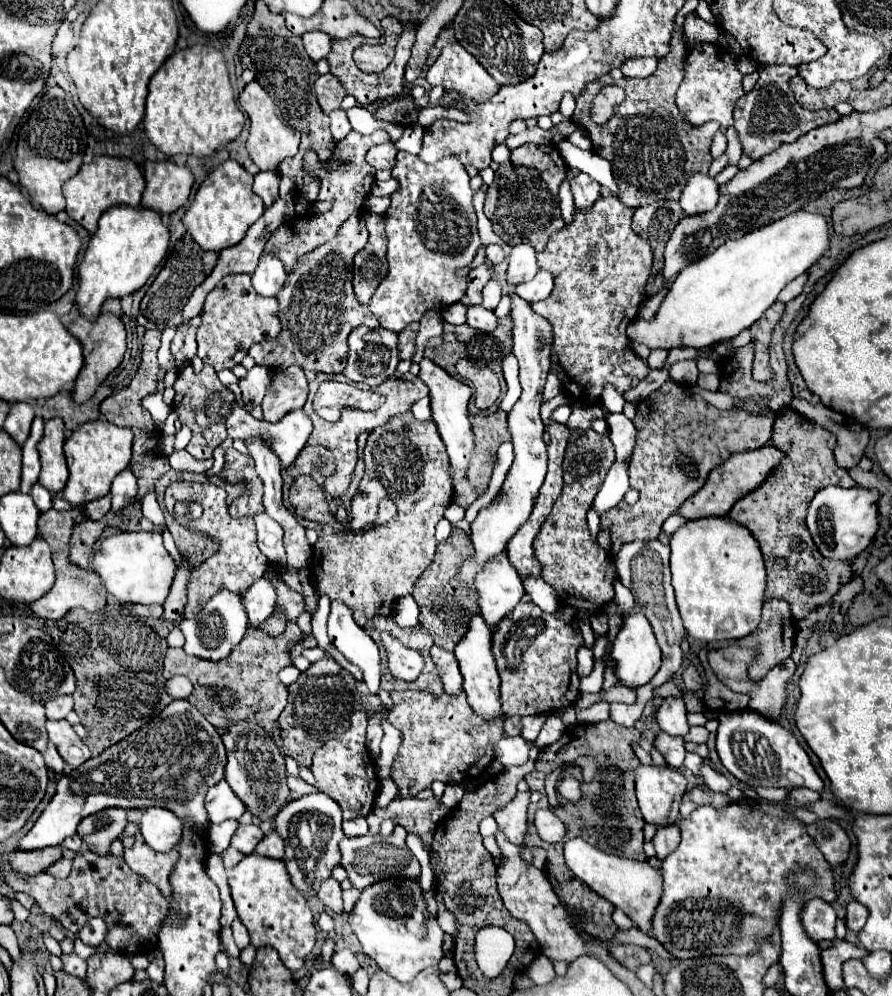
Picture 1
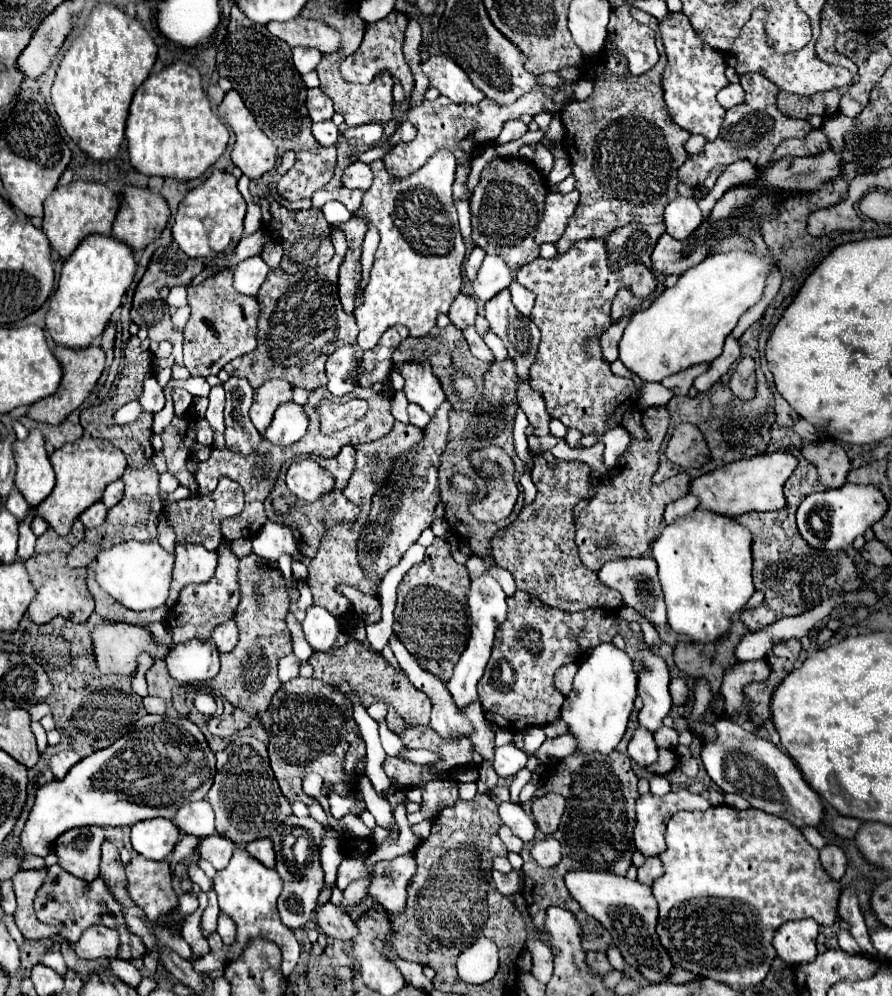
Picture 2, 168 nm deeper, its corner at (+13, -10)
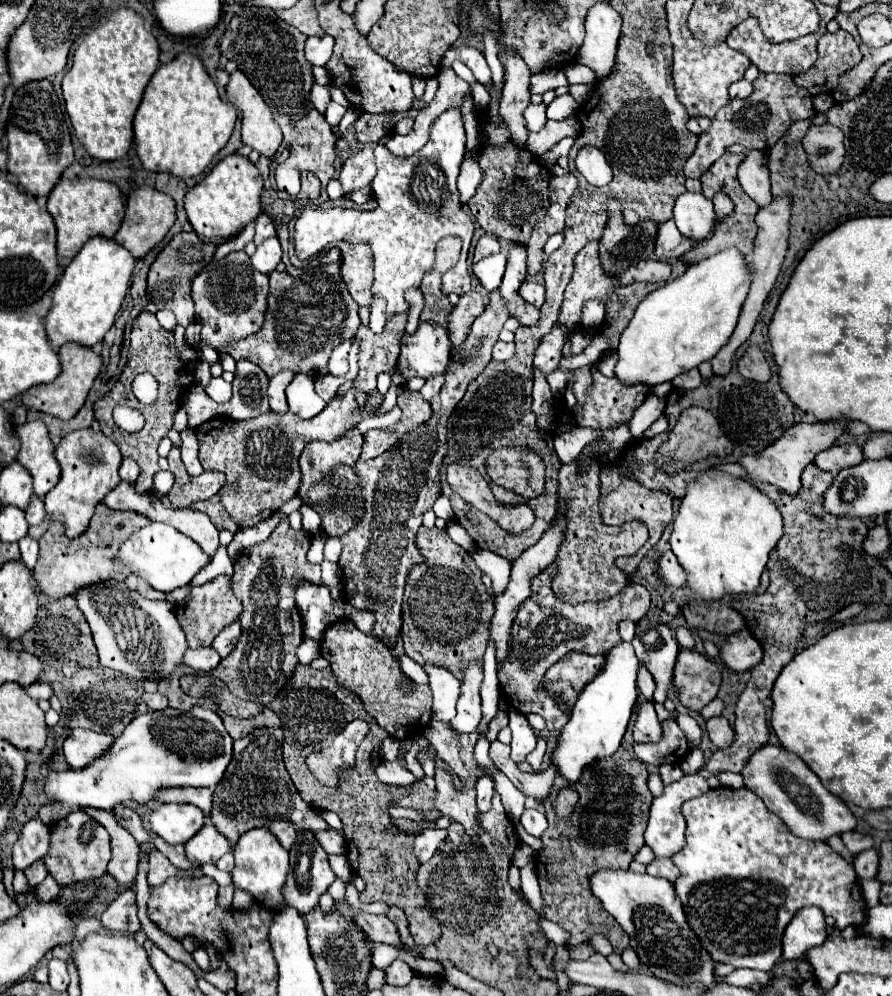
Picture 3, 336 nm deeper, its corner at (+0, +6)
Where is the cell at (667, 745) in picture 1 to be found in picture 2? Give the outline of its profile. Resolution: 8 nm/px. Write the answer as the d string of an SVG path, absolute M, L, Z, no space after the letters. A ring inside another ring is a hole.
M638 726L634 730L634 736L628 744L628 756L638 764L638 766L648 766L658 760L658 746L652 738L652 732L646 728Z

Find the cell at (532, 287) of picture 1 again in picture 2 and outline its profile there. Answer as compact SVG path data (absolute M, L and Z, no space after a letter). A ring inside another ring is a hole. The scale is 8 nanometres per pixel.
M518 282L510 284L510 292L512 292L512 302L518 308L518 312L524 316L530 316L532 308L534 308L534 294L528 292L528 288L520 286Z

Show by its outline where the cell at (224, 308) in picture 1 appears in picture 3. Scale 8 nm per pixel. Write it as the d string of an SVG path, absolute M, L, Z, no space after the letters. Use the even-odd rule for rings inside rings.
M231 252L217 264L203 270L193 280L193 302L195 302L195 322L201 324L201 340L213 348L225 348L233 340L243 340L263 326L263 316L267 308L269 278L253 270L249 256L241 252Z

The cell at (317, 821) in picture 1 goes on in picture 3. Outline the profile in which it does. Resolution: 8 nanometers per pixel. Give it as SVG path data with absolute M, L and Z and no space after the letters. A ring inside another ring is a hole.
M299 830L299 832L297 832L297 840L293 842L293 848L291 848L289 852L291 852L291 872L289 872L289 876L287 876L283 894L285 894L287 904L293 906L293 908L297 908L297 912L299 912L301 916L305 916L305 914L309 914L313 908L319 906L319 896L321 896L323 892L327 892L327 888L333 884L335 874L333 874L333 870L331 870L331 866L329 866L327 852L325 852L323 846L317 842L313 830Z

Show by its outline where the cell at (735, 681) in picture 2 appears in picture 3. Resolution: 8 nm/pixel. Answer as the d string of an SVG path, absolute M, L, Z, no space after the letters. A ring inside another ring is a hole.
M741 630L741 632L729 636L727 644L723 646L723 650L719 654L721 654L723 662L727 664L727 668L731 668L735 672L745 672L761 662L763 648L747 630Z

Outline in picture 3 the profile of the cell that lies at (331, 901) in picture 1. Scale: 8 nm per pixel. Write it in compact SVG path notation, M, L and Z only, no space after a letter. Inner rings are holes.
M351 910L351 920L363 928L363 932L367 932L367 936L373 942L385 942L391 944L395 948L401 948L399 942L399 934L393 922L387 920L385 914L369 914L369 912L361 912L361 910Z

